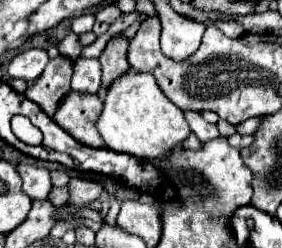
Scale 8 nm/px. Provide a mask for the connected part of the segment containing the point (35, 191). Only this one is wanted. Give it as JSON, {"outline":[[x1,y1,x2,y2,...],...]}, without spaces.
{"outline":[[17,165,17,173,23,179,23,191,31,199,47,199,49,191,53,187,47,169,41,169,35,165]]}

